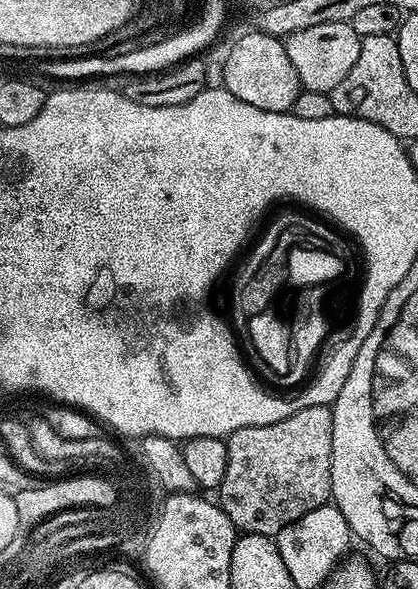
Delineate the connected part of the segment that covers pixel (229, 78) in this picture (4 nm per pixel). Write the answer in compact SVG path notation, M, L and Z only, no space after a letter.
M256 31L243 34L230 47L225 57L223 88L235 95L235 99L268 113L290 112L302 91L299 75L295 75L295 67L291 67L291 59L287 59L284 40Z

